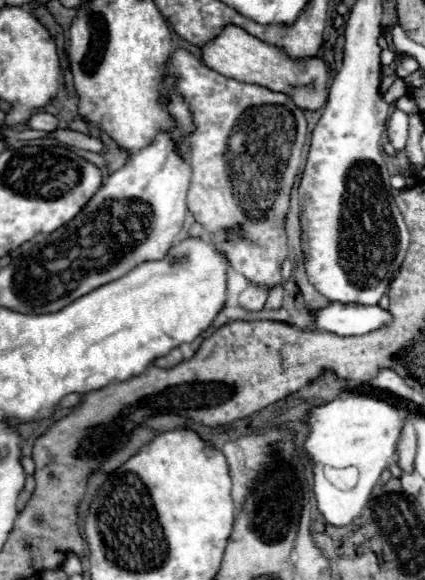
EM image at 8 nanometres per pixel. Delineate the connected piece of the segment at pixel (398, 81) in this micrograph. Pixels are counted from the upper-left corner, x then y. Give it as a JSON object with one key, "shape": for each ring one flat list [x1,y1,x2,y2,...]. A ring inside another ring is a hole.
{"shape":[[395,78,395,82,391,84,391,88,383,94,383,98,387,100,387,104,395,104,401,96,407,94,407,84,403,82,403,78]]}

